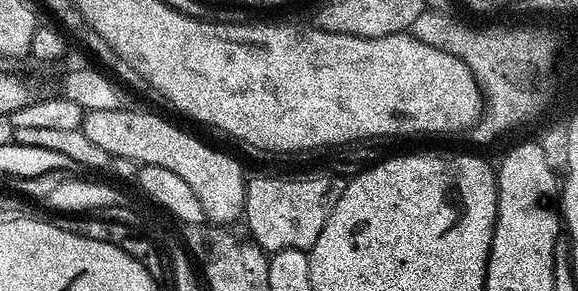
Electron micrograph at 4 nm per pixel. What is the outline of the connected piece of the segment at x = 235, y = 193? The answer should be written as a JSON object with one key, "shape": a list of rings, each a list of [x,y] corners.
{"shape":[[[123,106],[115,107],[107,111],[106,109],[94,109],[85,111],[82,130],[86,141],[90,145],[98,145],[108,156],[120,159],[129,159],[135,165],[158,165],[162,169],[170,169],[190,189],[194,189],[194,197],[198,197],[198,205],[202,205],[205,220],[216,225],[229,225],[235,219],[239,220],[244,214],[244,198],[246,197],[246,174],[240,168],[240,163],[232,155],[227,155],[224,151],[219,151],[216,147],[211,147],[208,143],[203,143],[196,135],[191,135],[188,131],[183,131],[176,123],[171,123],[168,119],[163,119],[160,115],[155,115],[152,111],[124,111]]]}

